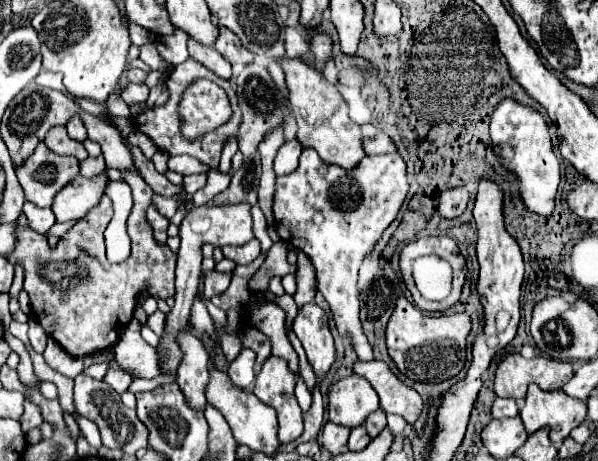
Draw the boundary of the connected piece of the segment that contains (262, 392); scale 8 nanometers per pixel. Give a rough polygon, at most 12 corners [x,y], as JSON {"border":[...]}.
{"border":[[271,356],[253,394],[279,416],[279,440],[303,432],[303,412],[293,394],[295,376]]}

